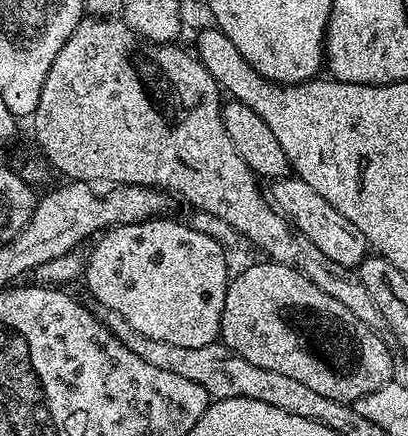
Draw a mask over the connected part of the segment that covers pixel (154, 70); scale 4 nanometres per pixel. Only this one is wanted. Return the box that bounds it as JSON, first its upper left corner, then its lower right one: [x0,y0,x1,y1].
[31,17,386,332]

